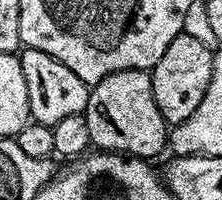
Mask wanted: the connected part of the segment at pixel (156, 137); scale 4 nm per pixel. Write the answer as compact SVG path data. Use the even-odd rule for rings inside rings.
M123 70L92 85L84 115L94 149L138 158L154 158L166 151L167 125L163 114L159 114L159 106L155 106L153 78L148 71Z

